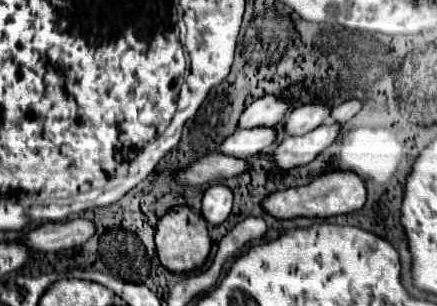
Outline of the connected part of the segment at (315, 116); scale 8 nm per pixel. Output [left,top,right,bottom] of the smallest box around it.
[284,102,332,136]

